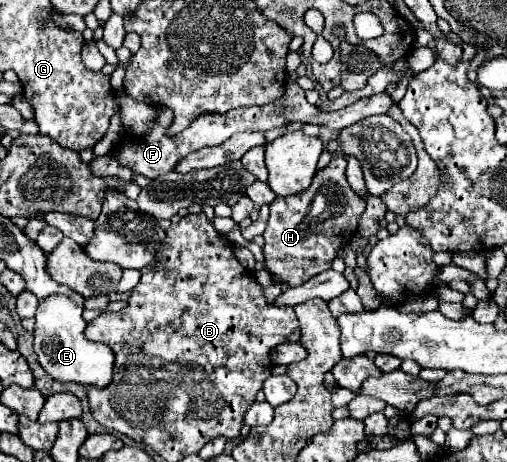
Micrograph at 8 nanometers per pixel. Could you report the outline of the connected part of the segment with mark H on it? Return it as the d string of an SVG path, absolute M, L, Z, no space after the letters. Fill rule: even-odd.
M334 157L326 169L318 171L314 183L302 195L290 195L286 199L276 197L270 205L270 219L264 231L264 269L270 273L272 283L286 283L288 287L296 287L330 269L338 249L346 245L346 239L356 233L358 219L364 209L366 201L358 199L346 181L344 157ZM318 193L326 197L326 211L320 215L320 219L308 219L306 215L310 213L310 205Z

